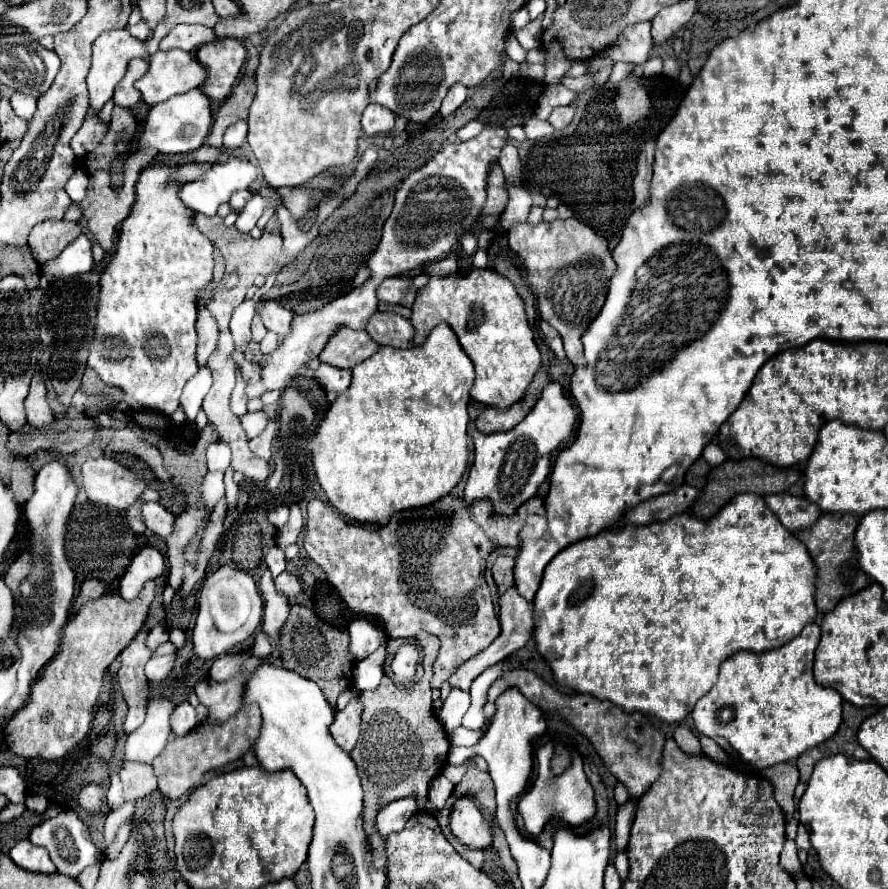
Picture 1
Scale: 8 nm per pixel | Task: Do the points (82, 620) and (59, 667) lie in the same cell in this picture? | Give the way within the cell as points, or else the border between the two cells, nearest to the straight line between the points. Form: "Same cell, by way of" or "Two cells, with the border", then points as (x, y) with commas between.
Same cell, by way of (69, 644)

